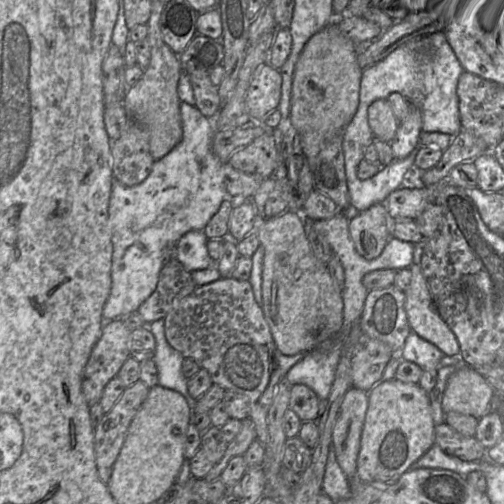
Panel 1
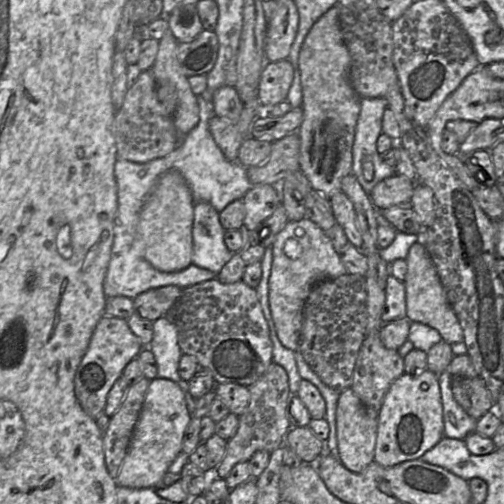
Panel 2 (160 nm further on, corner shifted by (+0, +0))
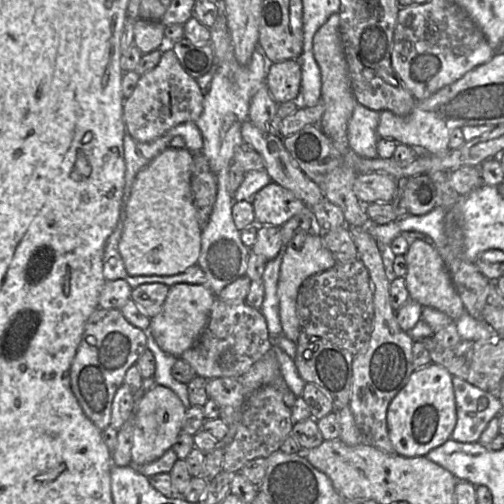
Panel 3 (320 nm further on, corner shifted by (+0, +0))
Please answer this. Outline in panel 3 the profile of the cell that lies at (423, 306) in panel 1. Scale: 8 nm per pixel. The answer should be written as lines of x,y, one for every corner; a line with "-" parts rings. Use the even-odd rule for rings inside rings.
415,239
410,243
405,256
408,266
405,282
410,299
420,303
423,307
439,310
445,313
451,321
456,322
464,313
465,308
438,249
421,239

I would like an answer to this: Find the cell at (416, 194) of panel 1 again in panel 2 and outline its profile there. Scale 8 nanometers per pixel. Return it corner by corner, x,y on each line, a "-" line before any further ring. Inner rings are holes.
394,175
378,182
369,196
375,208
382,212
392,206
410,205
415,185
405,176

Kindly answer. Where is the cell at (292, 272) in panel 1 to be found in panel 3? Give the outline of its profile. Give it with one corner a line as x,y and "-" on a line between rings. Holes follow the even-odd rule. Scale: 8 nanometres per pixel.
310,231
297,234
283,249
277,295
279,299
279,318
282,334
293,342
299,336
299,319
296,311
298,290
305,279
319,272
328,270
336,264
332,253
325,247
320,234

